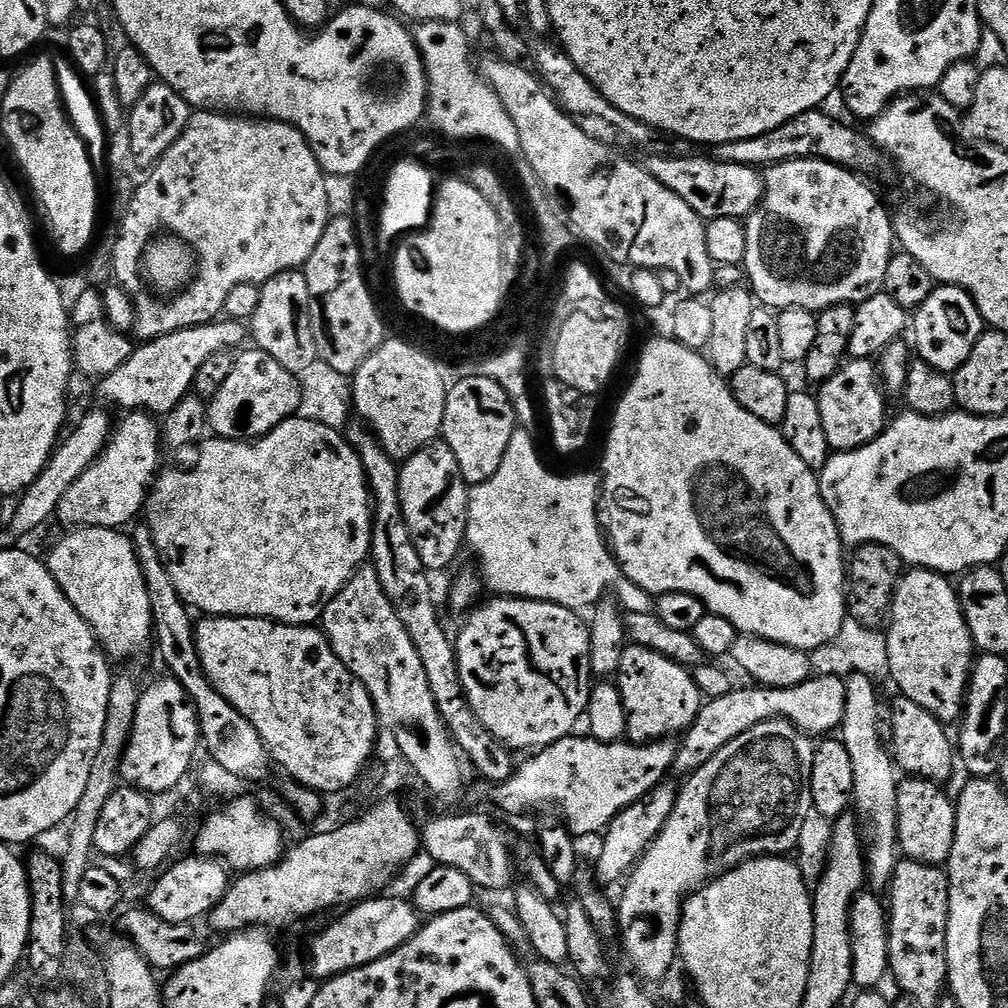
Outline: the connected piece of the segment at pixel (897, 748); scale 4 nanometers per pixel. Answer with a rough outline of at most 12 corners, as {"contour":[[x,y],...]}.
{"contour":[[898,696],[892,750],[900,770],[946,783],[958,760],[943,721]]}

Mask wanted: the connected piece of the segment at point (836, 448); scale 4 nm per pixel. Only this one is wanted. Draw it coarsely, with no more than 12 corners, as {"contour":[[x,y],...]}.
{"contour":[[849,359],[816,401],[833,453],[879,438],[889,419],[872,360]]}

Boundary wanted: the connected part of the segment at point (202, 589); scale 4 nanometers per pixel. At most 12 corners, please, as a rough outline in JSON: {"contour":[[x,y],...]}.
{"contour":[[343,431],[165,467],[146,526],[208,618],[315,625],[372,551]]}

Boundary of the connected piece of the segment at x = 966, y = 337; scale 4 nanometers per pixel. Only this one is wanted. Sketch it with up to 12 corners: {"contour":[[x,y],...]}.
{"contour":[[936,286],[914,312],[919,359],[955,374],[986,331],[972,296]]}

